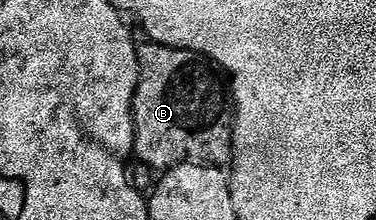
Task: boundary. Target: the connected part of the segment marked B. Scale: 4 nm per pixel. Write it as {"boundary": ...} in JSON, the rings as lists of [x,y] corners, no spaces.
{"boundary":[[[149,40],[143,43],[138,46],[140,77],[134,97],[136,158],[157,172],[186,163],[229,167],[234,157],[235,108],[223,71],[191,50],[177,50]]]}

